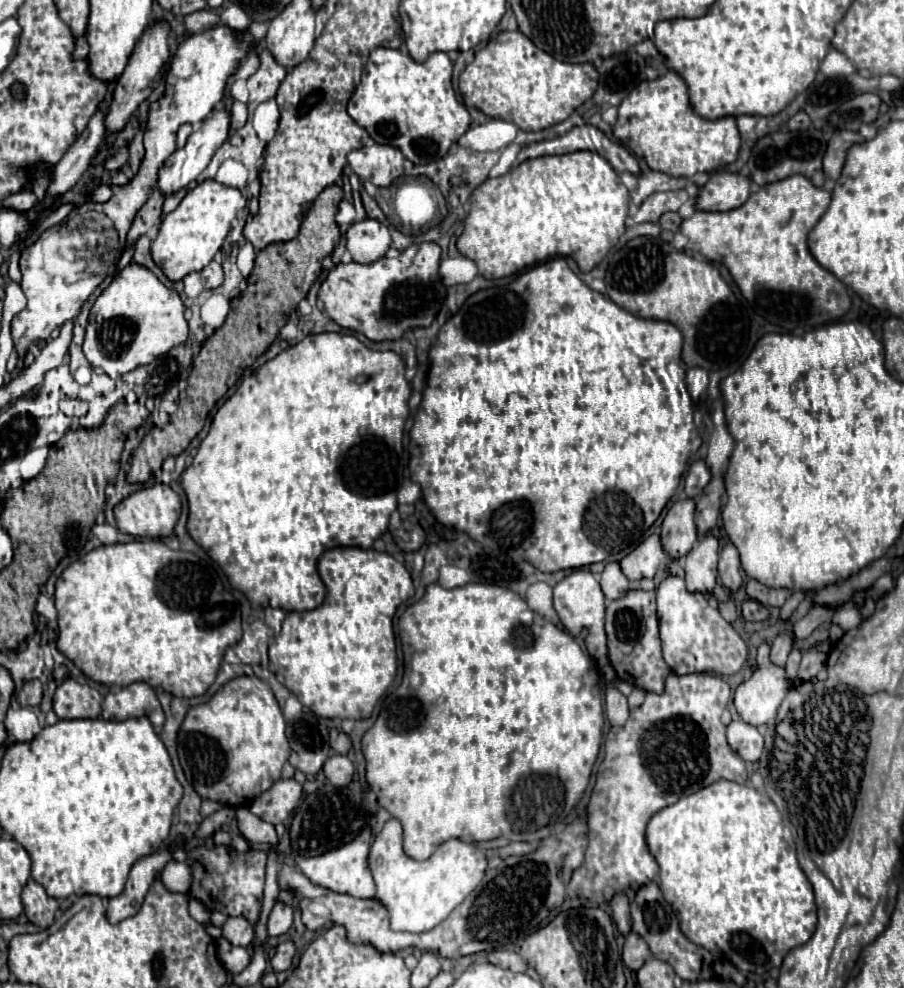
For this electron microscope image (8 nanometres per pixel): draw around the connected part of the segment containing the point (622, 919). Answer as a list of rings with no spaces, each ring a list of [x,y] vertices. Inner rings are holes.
[[[616,894],[612,898],[612,918],[618,926],[618,930],[626,936],[630,932],[632,920],[630,920],[630,908],[628,908],[628,898],[624,894]]]

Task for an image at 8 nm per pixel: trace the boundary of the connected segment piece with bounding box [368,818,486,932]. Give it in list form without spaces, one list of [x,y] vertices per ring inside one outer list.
[[[390,818],[370,846],[368,868],[376,882],[376,900],[388,908],[392,930],[428,932],[478,886],[486,872],[486,856],[474,844],[448,840],[428,860],[412,860],[402,850],[400,822]]]

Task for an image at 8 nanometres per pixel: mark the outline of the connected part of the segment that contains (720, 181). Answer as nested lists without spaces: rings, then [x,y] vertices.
[[[716,172],[710,180],[700,188],[696,208],[724,212],[742,206],[750,196],[750,178],[742,174]]]

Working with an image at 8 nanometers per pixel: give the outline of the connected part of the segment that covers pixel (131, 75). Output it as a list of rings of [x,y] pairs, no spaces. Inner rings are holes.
[[[156,20],[152,22],[144,34],[140,36],[140,40],[136,42],[136,48],[122,72],[122,76],[118,78],[116,82],[116,88],[114,88],[114,98],[110,102],[110,112],[106,116],[106,130],[110,134],[122,130],[126,126],[126,122],[130,120],[130,116],[136,112],[138,104],[144,102],[152,90],[160,84],[162,80],[162,74],[164,74],[164,66],[170,58],[170,52],[168,52],[168,34],[170,34],[170,24],[166,20]]]

